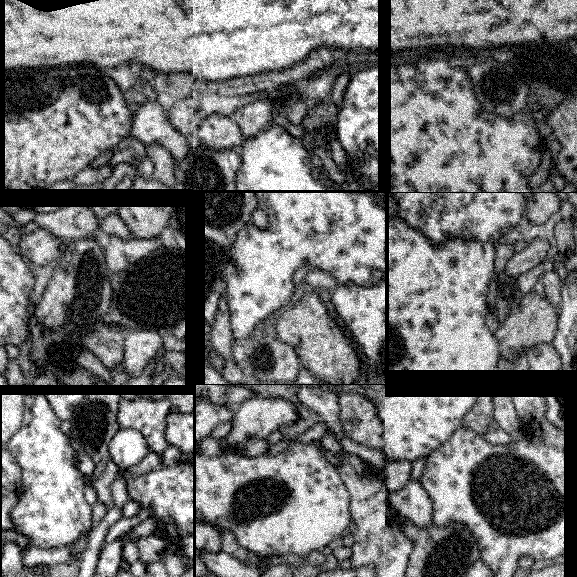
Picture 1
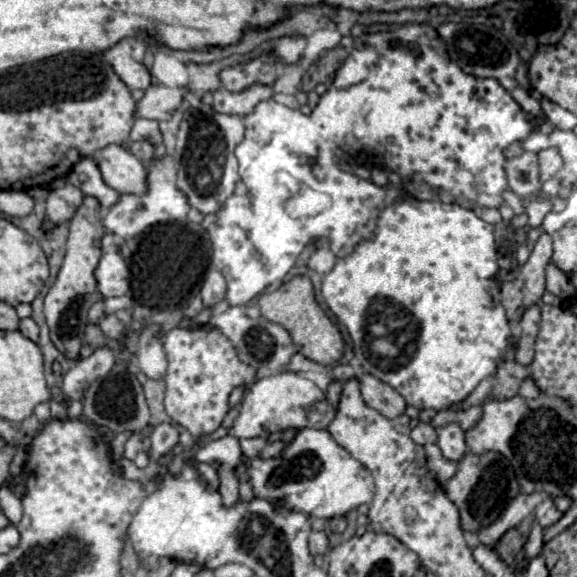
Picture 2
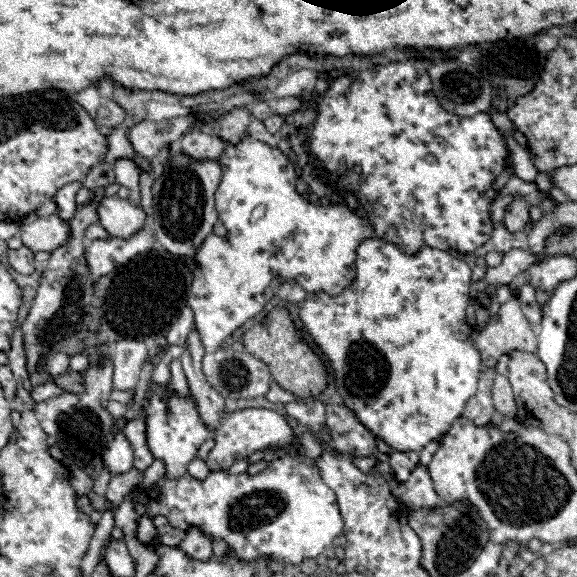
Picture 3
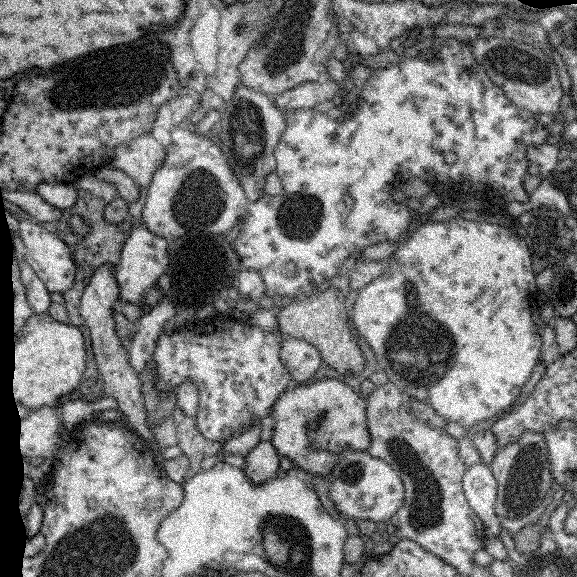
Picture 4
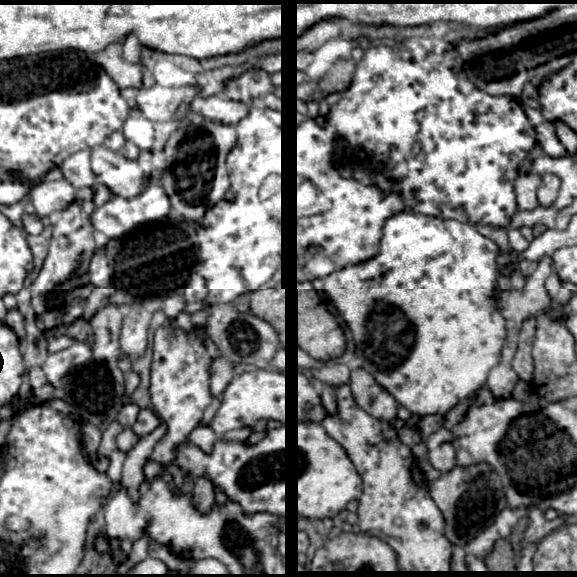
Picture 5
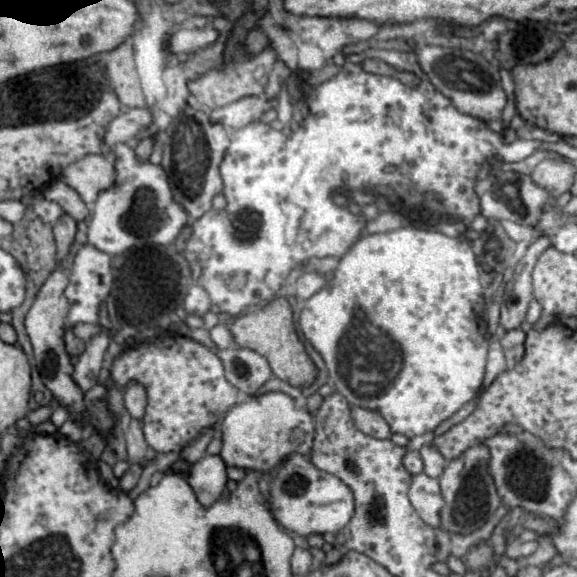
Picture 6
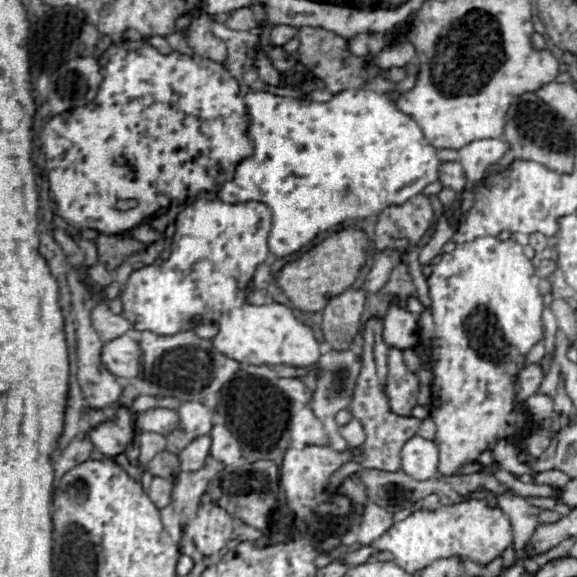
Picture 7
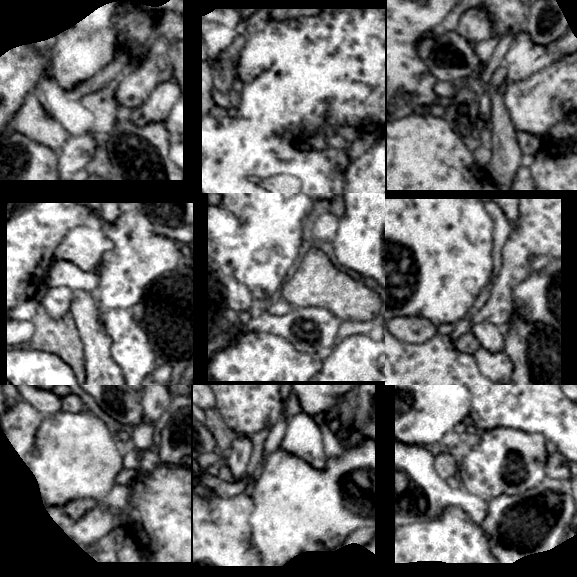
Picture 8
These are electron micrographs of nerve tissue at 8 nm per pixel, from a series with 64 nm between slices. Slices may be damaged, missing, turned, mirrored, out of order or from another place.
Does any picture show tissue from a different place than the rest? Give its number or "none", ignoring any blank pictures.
none

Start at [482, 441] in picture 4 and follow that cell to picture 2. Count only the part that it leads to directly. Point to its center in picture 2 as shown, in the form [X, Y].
[451, 437]

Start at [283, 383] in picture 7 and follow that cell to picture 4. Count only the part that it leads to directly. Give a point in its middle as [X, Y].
[251, 285]

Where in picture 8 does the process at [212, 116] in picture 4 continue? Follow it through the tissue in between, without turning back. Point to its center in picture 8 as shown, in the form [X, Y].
[110, 208]

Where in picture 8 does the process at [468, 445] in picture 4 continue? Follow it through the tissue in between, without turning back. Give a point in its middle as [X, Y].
[468, 343]

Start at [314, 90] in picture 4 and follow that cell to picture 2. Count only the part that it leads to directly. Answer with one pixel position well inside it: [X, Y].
[241, 104]

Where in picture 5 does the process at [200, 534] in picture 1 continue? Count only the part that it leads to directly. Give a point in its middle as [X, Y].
[204, 495]

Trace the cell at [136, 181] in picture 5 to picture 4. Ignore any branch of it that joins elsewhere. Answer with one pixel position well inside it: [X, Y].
[140, 158]

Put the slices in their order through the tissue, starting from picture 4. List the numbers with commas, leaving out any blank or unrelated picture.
4, 6, 8, 2, 5, 3, 1, 7

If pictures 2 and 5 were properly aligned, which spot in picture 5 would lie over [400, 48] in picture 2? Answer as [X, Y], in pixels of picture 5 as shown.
[412, 57]

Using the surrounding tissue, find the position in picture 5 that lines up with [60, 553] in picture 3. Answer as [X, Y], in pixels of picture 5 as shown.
[62, 508]

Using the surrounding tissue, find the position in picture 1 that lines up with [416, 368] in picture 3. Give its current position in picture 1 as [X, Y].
[436, 348]

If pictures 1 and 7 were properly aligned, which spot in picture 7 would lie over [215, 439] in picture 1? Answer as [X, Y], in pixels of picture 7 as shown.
[420, 369]

